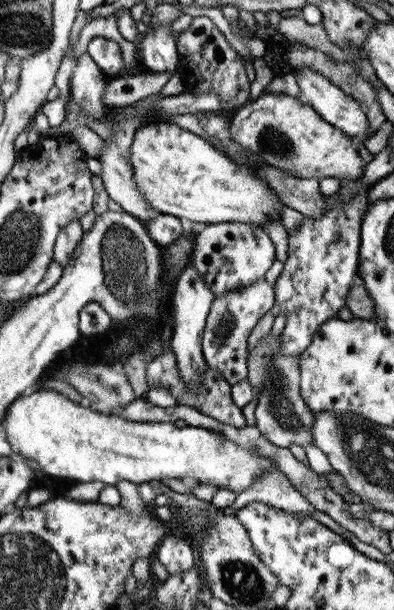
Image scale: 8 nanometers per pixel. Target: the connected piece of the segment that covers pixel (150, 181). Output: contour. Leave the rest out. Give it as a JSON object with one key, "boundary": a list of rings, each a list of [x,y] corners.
{"boundary":[[[159,121],[143,125],[135,132],[130,153],[135,183],[143,199],[147,199],[147,206],[154,208],[155,212],[208,225],[253,223],[257,226],[264,226],[268,219],[272,219],[274,213],[282,213],[282,207],[285,207],[260,173],[251,171],[245,165],[235,163],[207,140],[175,123]]]}

